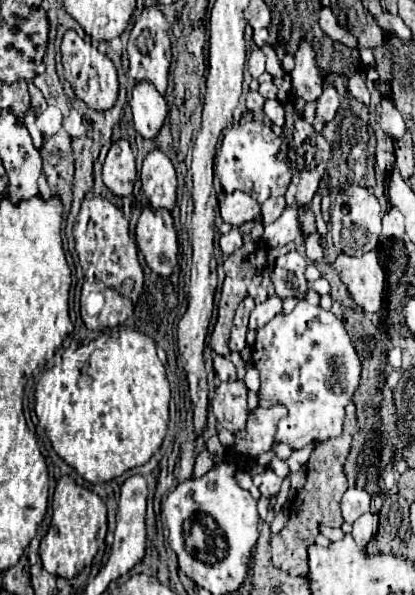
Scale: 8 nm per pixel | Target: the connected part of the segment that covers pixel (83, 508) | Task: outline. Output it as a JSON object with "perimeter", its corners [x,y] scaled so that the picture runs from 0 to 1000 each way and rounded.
{"perimeter":[[[147,800],[133,817],[128,830],[128,871],[113,901],[99,908],[99,941],[104,955],[118,965],[176,971],[205,955],[205,945],[234,931],[239,921],[239,897],[258,894],[258,850],[253,844],[210,824],[205,817],[186,813],[171,800]]]}

